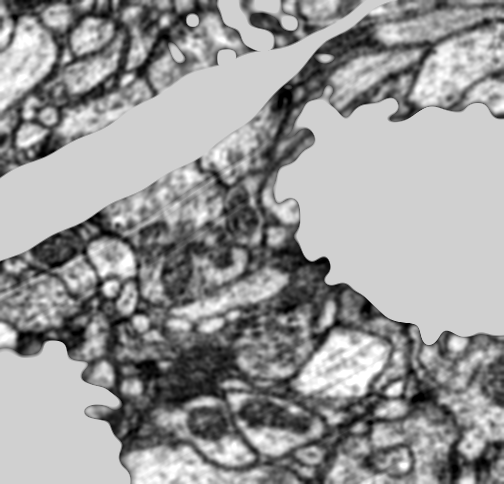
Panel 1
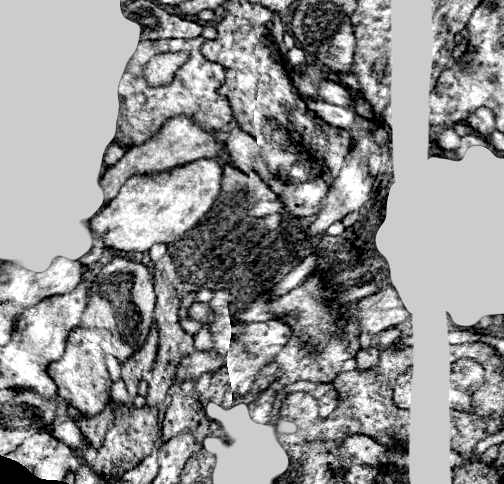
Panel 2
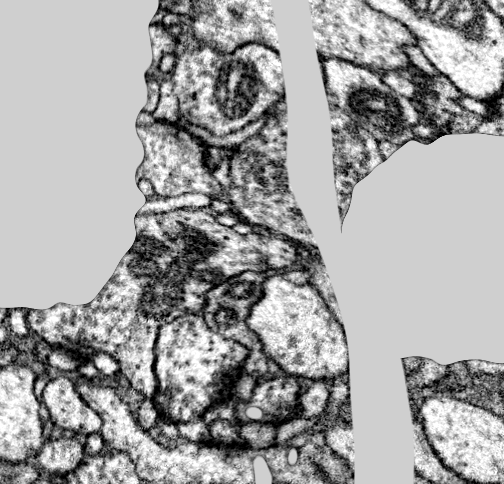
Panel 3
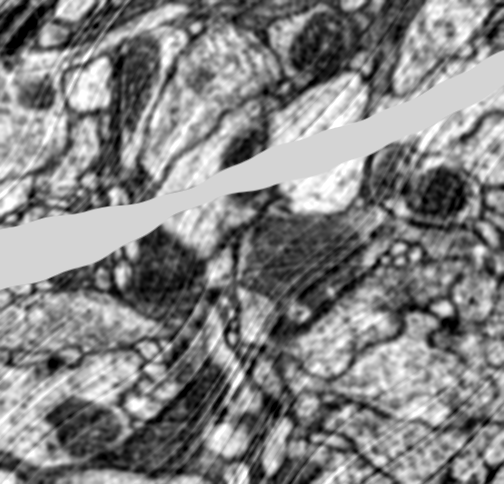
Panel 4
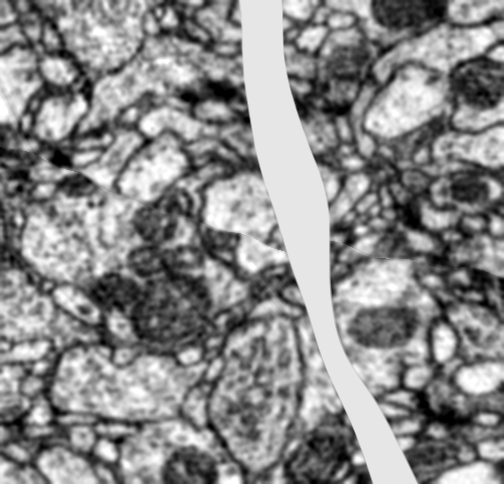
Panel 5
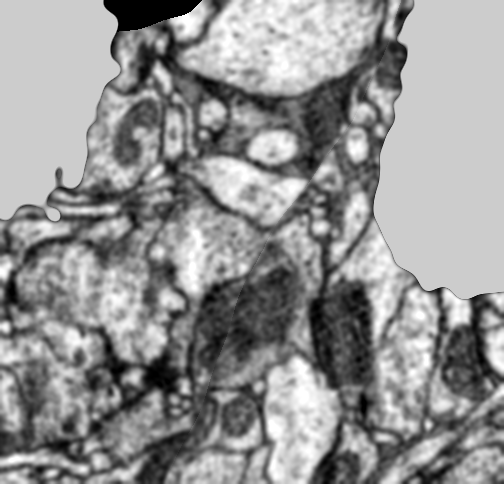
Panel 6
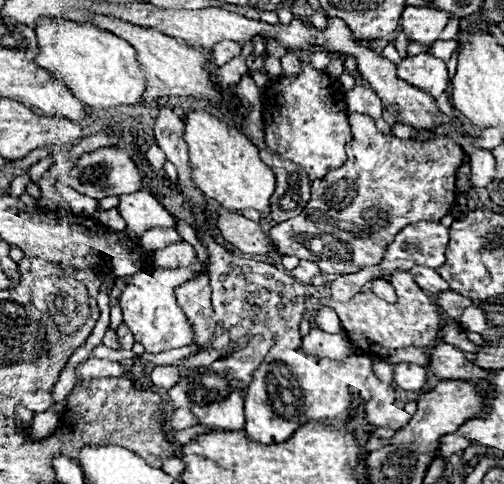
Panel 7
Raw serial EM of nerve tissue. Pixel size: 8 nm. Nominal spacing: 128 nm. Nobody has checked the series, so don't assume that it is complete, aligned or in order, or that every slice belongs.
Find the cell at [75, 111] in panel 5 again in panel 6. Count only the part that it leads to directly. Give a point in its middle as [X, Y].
[502, 348]

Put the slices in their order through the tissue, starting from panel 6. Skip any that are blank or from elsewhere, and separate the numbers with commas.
6, 4, 2, 1, 7, 3, 5

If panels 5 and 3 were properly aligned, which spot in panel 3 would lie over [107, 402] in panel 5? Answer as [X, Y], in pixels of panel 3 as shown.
[152, 138]

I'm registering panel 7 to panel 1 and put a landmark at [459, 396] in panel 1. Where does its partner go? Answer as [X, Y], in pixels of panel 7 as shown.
[55, 353]

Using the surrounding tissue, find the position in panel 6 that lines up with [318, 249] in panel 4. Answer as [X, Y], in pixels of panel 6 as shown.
[256, 322]

